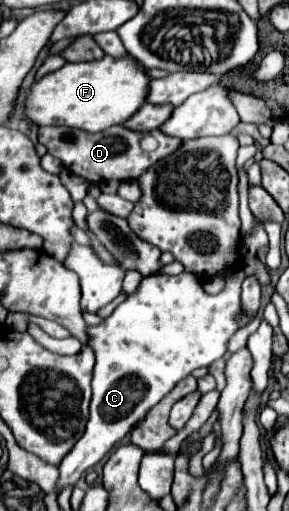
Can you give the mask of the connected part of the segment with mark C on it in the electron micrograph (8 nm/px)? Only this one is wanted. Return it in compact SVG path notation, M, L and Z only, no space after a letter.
M235 271L229 275L227 285L219 295L209 295L203 291L201 281L191 273L143 277L137 291L127 295L127 299L107 319L103 319L99 325L87 327L87 345L95 353L89 423L79 443L59 465L61 477L57 481L57 493L67 485L75 485L89 467L99 463L113 449L113 445L119 443L181 379L185 379L187 375L191 375L191 371L199 367L209 367L213 361L221 359L227 353L227 343L239 329L237 315L241 313L239 295L243 279L245 273Z

